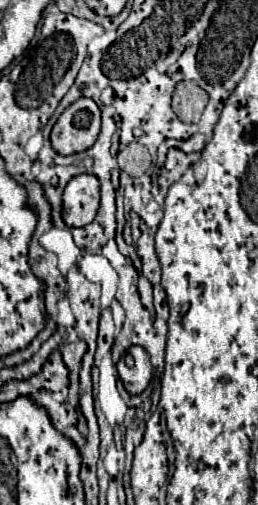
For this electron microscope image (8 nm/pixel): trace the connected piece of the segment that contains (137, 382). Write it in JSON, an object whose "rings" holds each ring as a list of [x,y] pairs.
{"rings":[[[131,346],[129,354],[135,358],[135,366],[129,368],[121,358],[117,362],[117,372],[129,394],[141,394],[153,378],[153,366],[149,362],[149,354],[141,346]]]}

